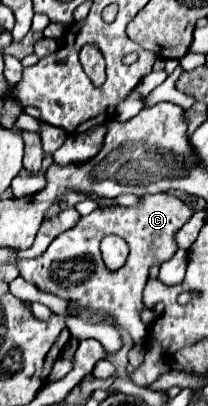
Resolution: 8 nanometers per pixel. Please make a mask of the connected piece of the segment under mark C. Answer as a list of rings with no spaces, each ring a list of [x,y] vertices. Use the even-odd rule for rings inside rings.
[[[170,193],[142,195],[140,203],[134,207],[92,211],[90,215],[80,217],[80,221],[72,229],[60,233],[40,257],[18,261],[20,275],[44,293],[58,295],[60,299],[78,303],[86,309],[108,313],[114,319],[114,323],[130,331],[134,343],[140,345],[146,337],[146,325],[140,321],[140,311],[144,307],[142,289],[148,281],[148,271],[154,265],[162,265],[178,251],[174,235],[180,231],[184,223],[188,223],[192,213],[192,207],[188,207]],[[106,235],[118,235],[130,247],[128,263],[124,265],[124,269],[118,269],[116,273],[108,273],[100,257],[98,247],[102,237]]]

